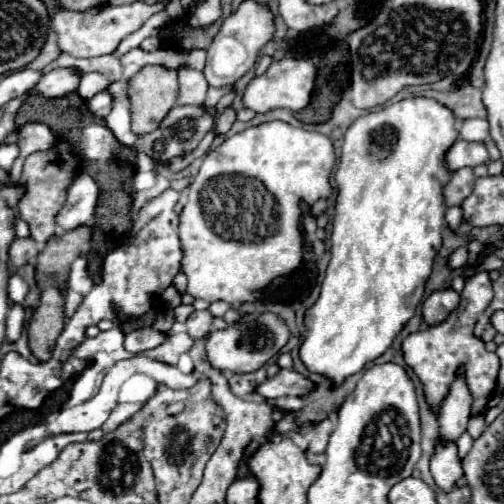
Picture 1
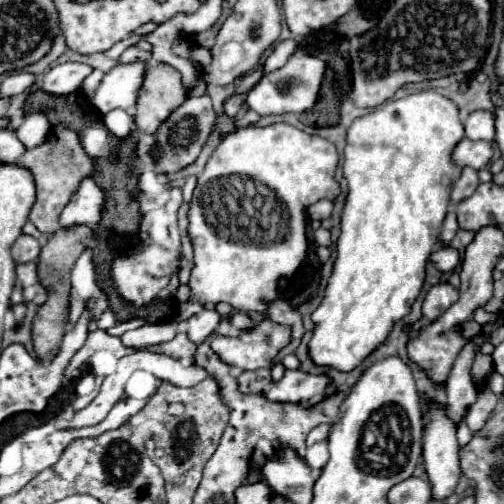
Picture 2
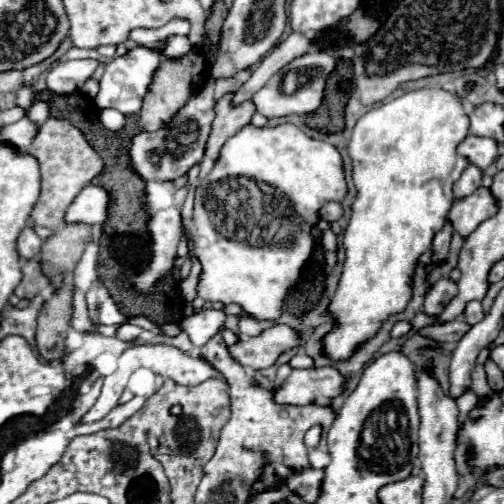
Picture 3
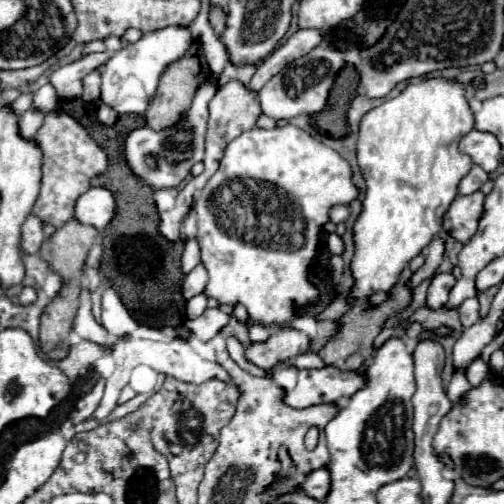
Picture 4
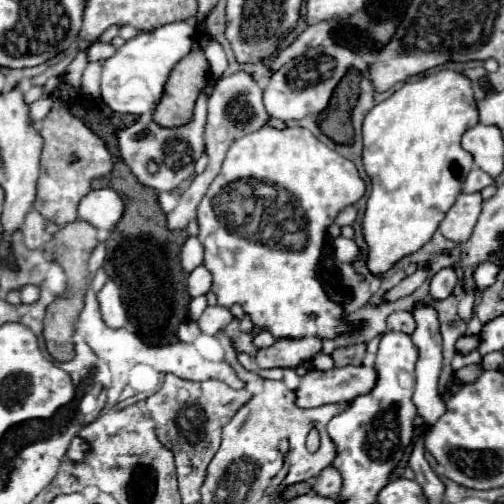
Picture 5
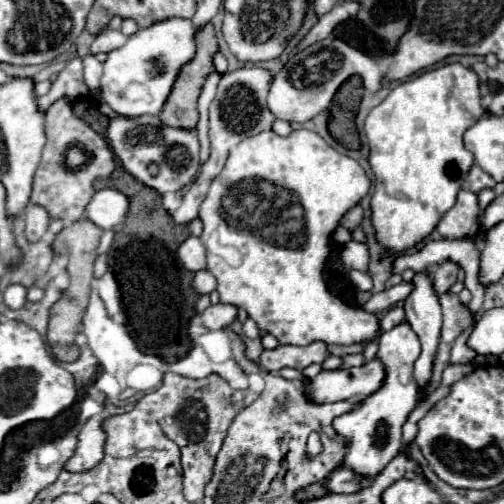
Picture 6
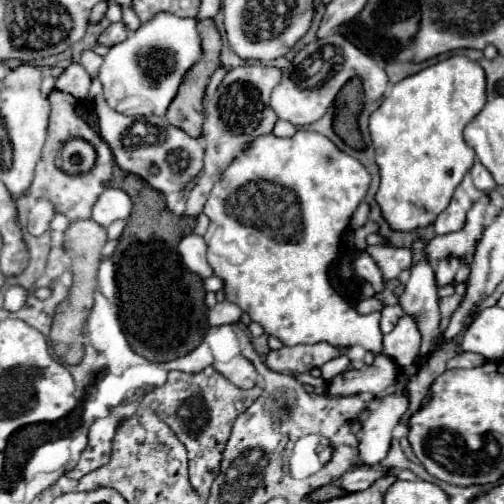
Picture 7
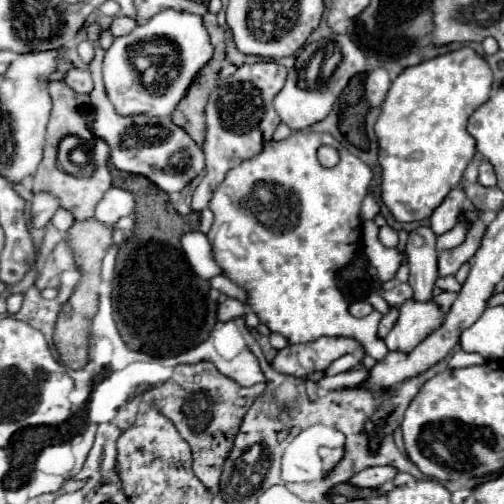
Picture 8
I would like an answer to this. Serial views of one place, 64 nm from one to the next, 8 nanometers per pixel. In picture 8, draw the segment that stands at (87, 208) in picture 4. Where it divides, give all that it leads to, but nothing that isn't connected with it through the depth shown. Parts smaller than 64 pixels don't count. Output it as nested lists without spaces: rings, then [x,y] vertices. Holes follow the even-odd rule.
[[[110,188],[96,206],[96,220],[104,222],[104,224],[114,224],[122,216],[132,214],[134,206],[136,206],[134,196],[128,190]]]

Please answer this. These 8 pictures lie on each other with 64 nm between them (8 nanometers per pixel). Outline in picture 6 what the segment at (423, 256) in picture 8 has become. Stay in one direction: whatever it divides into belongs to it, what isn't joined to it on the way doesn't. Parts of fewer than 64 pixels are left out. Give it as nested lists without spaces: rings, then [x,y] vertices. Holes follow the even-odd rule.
[[[416,272],[412,278],[412,292],[404,300],[406,320],[410,322],[412,330],[418,334],[422,342],[422,352],[414,366],[414,376],[420,386],[430,380],[432,374],[432,360],[438,348],[440,326],[442,326],[442,310],[438,296],[432,288],[432,280],[426,272]]]

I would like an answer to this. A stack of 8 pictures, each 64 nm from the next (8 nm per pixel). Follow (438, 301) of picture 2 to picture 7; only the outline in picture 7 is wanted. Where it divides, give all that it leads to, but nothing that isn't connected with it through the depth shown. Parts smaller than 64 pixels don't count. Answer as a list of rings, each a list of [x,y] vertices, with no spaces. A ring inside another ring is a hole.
[[[450,256],[450,258],[442,258],[436,262],[436,280],[440,286],[446,286],[454,280],[454,274],[458,270],[458,266],[462,264],[462,258]]]

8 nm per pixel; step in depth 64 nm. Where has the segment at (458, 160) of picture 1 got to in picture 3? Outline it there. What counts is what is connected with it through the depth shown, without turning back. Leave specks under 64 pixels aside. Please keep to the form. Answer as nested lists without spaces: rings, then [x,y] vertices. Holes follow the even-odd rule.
[[[468,136],[458,144],[458,154],[466,156],[470,164],[486,170],[498,158],[498,142],[484,136]]]

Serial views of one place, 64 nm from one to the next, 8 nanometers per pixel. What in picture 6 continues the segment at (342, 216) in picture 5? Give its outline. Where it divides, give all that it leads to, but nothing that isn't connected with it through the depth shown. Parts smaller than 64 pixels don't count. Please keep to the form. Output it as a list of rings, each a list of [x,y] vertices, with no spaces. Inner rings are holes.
[[[352,208],[344,218],[342,218],[342,226],[348,228],[348,230],[354,230],[362,224],[362,218],[364,218],[364,210],[362,208]]]

